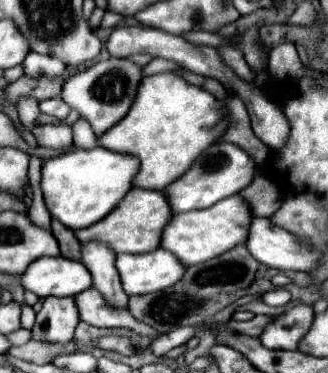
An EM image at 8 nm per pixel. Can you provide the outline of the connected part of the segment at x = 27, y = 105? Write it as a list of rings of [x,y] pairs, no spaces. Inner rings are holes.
[[[21,96],[17,100],[17,110],[19,110],[19,120],[27,130],[35,128],[35,118],[39,116],[39,104],[35,98],[29,96]]]

